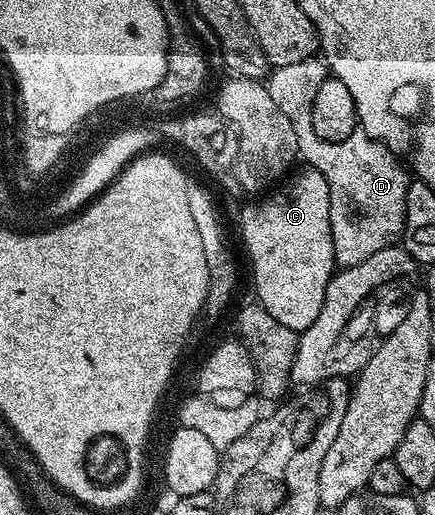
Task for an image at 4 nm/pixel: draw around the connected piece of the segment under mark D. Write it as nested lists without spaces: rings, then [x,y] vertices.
[[[315,57],[295,61],[293,65],[280,65],[273,68],[265,80],[265,84],[272,101],[276,101],[277,107],[284,112],[284,117],[288,117],[288,121],[292,121],[292,129],[296,129],[299,156],[303,160],[307,159],[310,162],[307,164],[313,170],[321,173],[324,181],[328,181],[334,262],[339,268],[345,269],[352,265],[360,265],[360,261],[368,261],[368,257],[372,257],[372,253],[380,253],[380,249],[399,242],[404,229],[406,198],[412,179],[399,156],[395,155],[393,151],[389,151],[383,143],[368,137],[361,129],[353,131],[339,143],[324,141],[320,137],[316,137],[316,133],[312,129],[312,101],[327,77],[328,68],[325,58]]]

